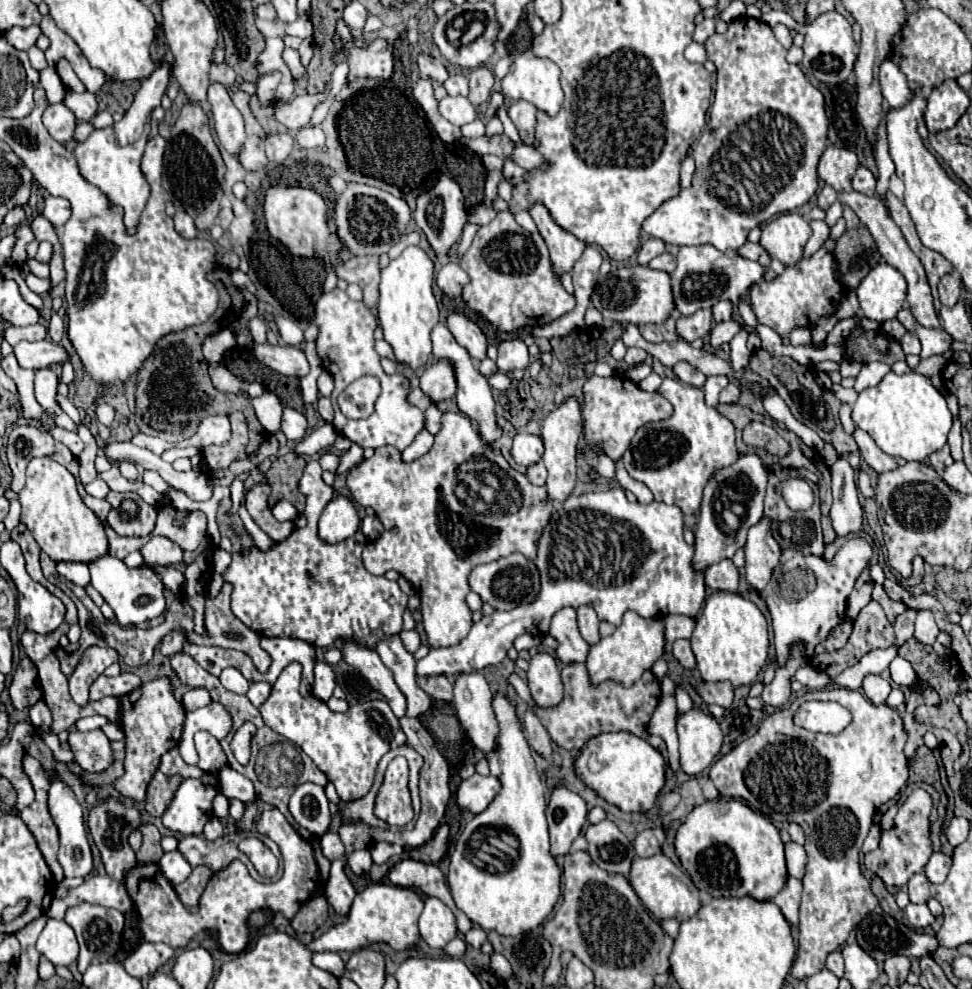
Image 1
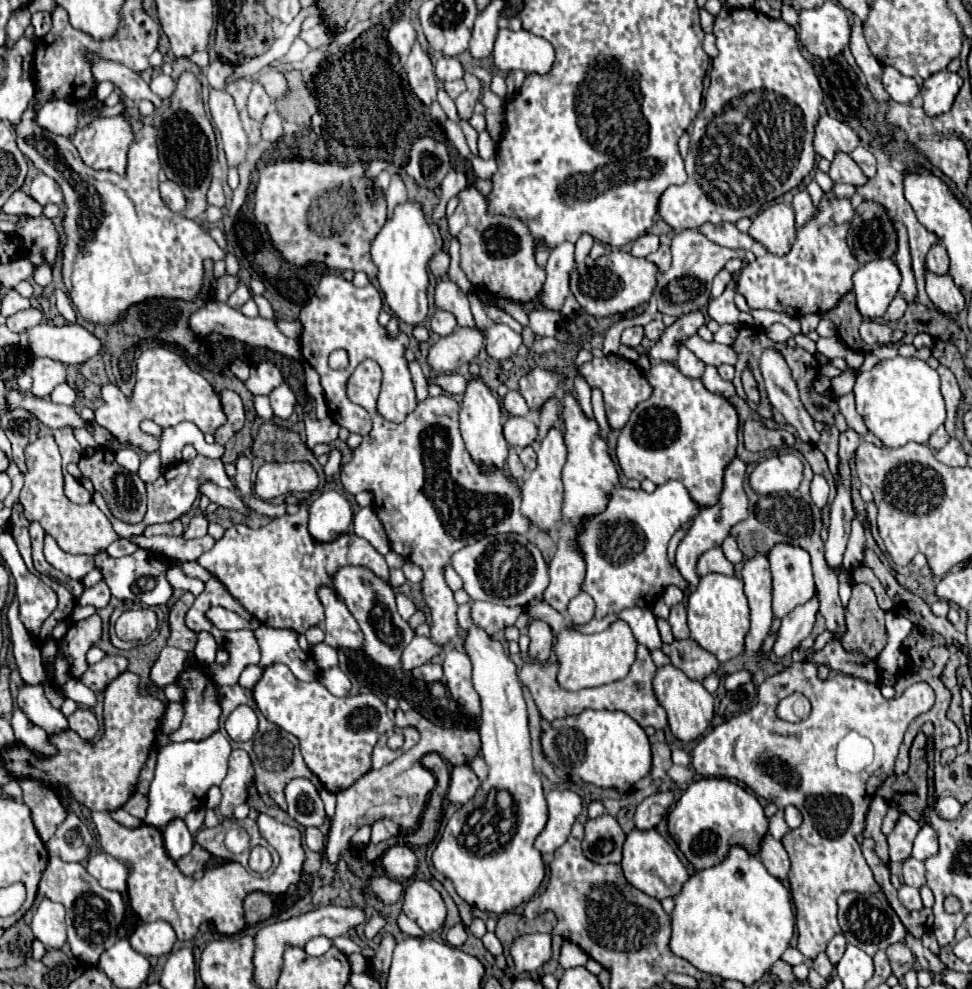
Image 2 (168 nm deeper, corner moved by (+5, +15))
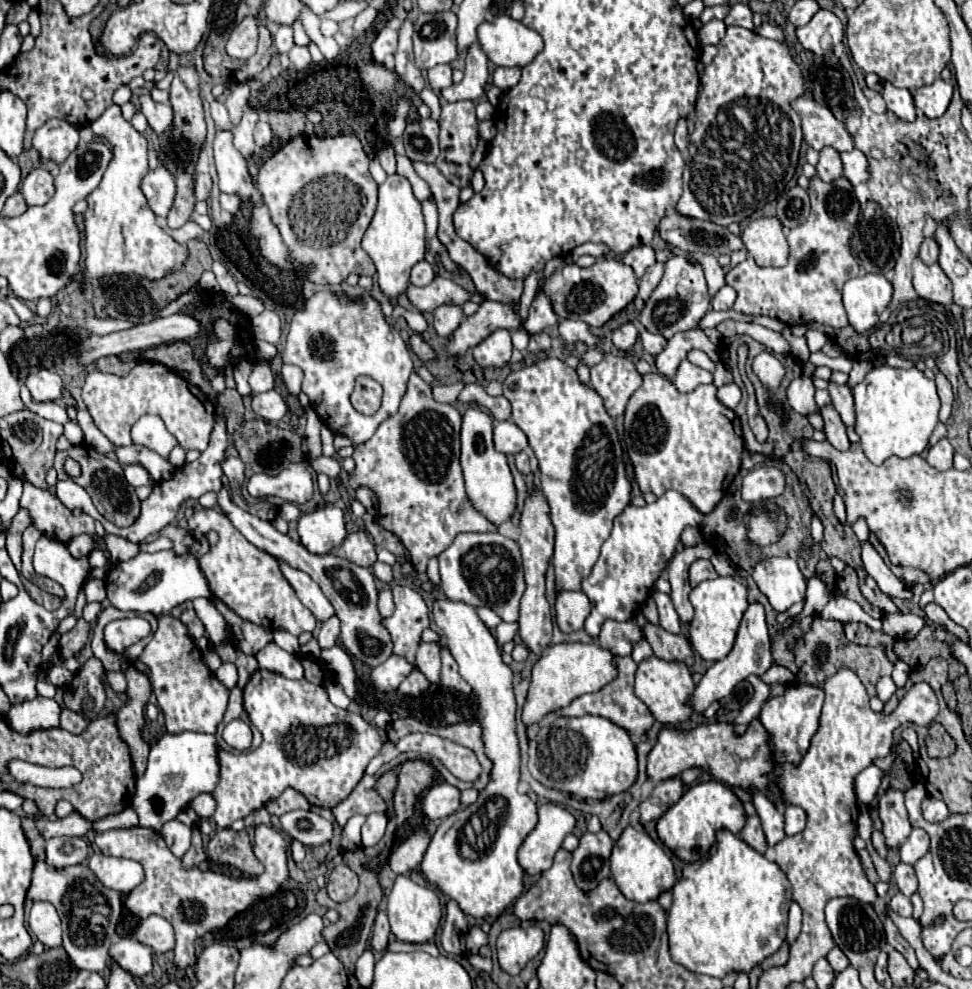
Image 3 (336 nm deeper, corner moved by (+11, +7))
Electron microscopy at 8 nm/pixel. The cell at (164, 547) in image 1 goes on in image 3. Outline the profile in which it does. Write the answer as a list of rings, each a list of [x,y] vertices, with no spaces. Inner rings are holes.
[[[168,525],[168,527],[164,527],[160,533],[154,533],[154,535],[150,535],[150,537],[146,537],[146,541],[154,541],[154,539],[158,539],[158,537],[168,537],[168,539],[172,539],[172,543],[174,543],[174,551],[176,553],[180,553],[180,555],[184,555],[184,553],[188,553],[188,547],[192,545],[192,535],[186,531],[186,529],[182,529],[182,527],[178,527],[178,525]]]

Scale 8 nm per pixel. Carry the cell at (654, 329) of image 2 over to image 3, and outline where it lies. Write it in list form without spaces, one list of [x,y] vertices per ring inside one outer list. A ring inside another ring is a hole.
[[[640,329],[640,339],[644,345],[644,351],[648,351],[650,355],[658,355],[666,347],[666,339],[662,335],[654,335],[646,329]]]

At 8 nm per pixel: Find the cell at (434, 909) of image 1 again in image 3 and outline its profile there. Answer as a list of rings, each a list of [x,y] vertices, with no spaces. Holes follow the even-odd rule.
[[[398,875],[390,897],[388,897],[388,919],[390,919],[390,931],[394,933],[394,937],[398,941],[406,941],[406,943],[428,943],[434,939],[436,929],[440,925],[440,917],[442,917],[442,909],[440,909],[440,901],[436,897],[436,893],[428,887],[420,887],[416,885],[412,879]]]

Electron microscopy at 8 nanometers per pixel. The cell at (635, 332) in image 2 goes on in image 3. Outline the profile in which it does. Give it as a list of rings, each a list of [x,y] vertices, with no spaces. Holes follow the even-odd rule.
[[[626,323],[622,327],[618,327],[614,333],[612,333],[612,343],[620,349],[620,351],[628,351],[638,339],[638,329],[632,325],[632,323]]]

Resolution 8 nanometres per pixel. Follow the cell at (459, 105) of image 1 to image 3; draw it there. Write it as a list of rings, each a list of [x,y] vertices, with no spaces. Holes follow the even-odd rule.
[[[478,41],[470,45],[466,51],[466,69],[464,79],[458,85],[450,85],[440,91],[440,97],[448,103],[460,101],[460,99],[478,99],[484,95],[484,85],[488,79],[488,57],[482,53],[482,47]]]

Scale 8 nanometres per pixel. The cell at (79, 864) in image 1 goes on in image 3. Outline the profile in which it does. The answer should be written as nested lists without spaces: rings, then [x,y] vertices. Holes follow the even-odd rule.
[[[56,837],[46,841],[46,863],[52,867],[78,865],[88,857],[88,845],[82,837]]]

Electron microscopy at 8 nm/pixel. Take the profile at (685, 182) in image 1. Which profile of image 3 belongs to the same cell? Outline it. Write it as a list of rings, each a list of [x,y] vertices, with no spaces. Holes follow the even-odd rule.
[[[680,119],[678,125],[676,125],[676,147],[678,151],[684,151],[690,143],[690,135],[688,135],[688,129],[686,129],[686,119]]]

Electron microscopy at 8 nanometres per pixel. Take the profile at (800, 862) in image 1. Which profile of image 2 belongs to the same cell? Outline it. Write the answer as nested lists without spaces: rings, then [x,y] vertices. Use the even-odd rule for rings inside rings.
[[[778,809],[776,815],[768,819],[768,831],[770,831],[776,839],[782,839],[782,837],[790,831],[790,827],[788,827],[786,821],[784,821],[784,813],[782,813],[782,809]]]

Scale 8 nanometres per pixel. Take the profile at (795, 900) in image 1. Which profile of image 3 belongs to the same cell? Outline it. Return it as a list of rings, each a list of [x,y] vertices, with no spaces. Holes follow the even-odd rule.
[[[748,817],[746,827],[742,829],[740,837],[742,837],[742,841],[746,841],[752,849],[756,849],[758,853],[766,853],[768,843],[766,843],[766,835],[764,835],[764,831],[762,831],[762,827],[760,827],[760,819],[758,819],[758,817]]]

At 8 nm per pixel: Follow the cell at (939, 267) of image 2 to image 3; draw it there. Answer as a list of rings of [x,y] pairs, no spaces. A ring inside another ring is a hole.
[[[930,237],[930,239],[924,239],[922,247],[920,247],[920,259],[926,263],[926,265],[934,265],[938,263],[938,243]]]

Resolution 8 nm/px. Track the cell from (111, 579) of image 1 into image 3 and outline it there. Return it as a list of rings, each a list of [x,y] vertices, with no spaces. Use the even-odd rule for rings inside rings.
[[[158,551],[158,553],[140,553],[130,561],[116,563],[106,577],[108,601],[120,611],[136,611],[136,613],[152,613],[156,617],[170,613],[176,605],[184,601],[192,601],[196,597],[210,599],[212,593],[208,583],[198,567],[194,555],[178,555],[174,551]]]

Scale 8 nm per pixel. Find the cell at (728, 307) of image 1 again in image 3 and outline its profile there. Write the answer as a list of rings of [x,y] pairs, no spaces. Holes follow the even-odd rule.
[[[702,255],[700,257],[700,263],[704,267],[704,275],[706,275],[706,281],[708,281],[708,295],[710,299],[716,295],[716,291],[720,287],[724,287],[724,269],[718,265],[718,259],[714,255]]]

